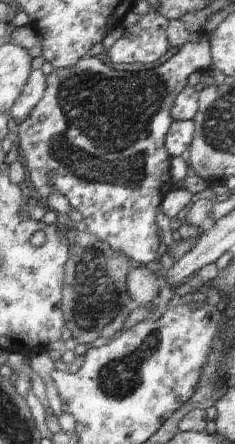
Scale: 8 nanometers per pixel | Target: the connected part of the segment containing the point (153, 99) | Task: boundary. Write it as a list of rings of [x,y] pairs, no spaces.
[[[199,33],[192,40],[186,41],[178,51],[168,58],[163,64],[148,69],[147,71],[116,71],[110,68],[96,57],[81,58],[74,66],[67,69],[54,69],[47,75],[48,88],[46,94],[39,105],[32,111],[23,123],[19,124],[19,148],[23,163],[29,170],[29,178],[35,187],[35,190],[45,200],[52,192],[59,192],[64,195],[69,204],[75,210],[79,211],[84,218],[87,231],[94,234],[98,240],[107,242],[116,250],[122,251],[132,258],[136,264],[148,264],[156,258],[156,248],[160,246],[160,240],[156,236],[156,224],[154,224],[154,210],[158,206],[158,202],[163,200],[162,196],[166,196],[168,188],[170,188],[170,176],[168,176],[168,153],[165,146],[162,146],[162,138],[164,138],[170,129],[174,119],[171,117],[170,108],[174,104],[176,96],[182,88],[186,87],[186,78],[189,74],[196,71],[209,71],[211,66],[210,46],[211,34]]]

